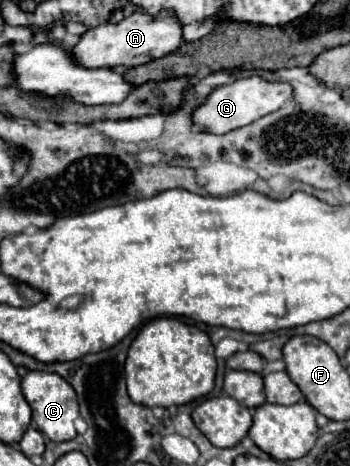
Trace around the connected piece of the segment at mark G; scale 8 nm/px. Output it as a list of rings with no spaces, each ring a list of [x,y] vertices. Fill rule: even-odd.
[[[248,77],[248,79],[236,79],[234,83],[226,87],[216,87],[208,97],[206,103],[196,107],[192,111],[192,123],[204,129],[206,133],[228,133],[232,129],[244,127],[284,105],[292,97],[292,87],[288,83],[270,83],[264,81],[262,77]]]

